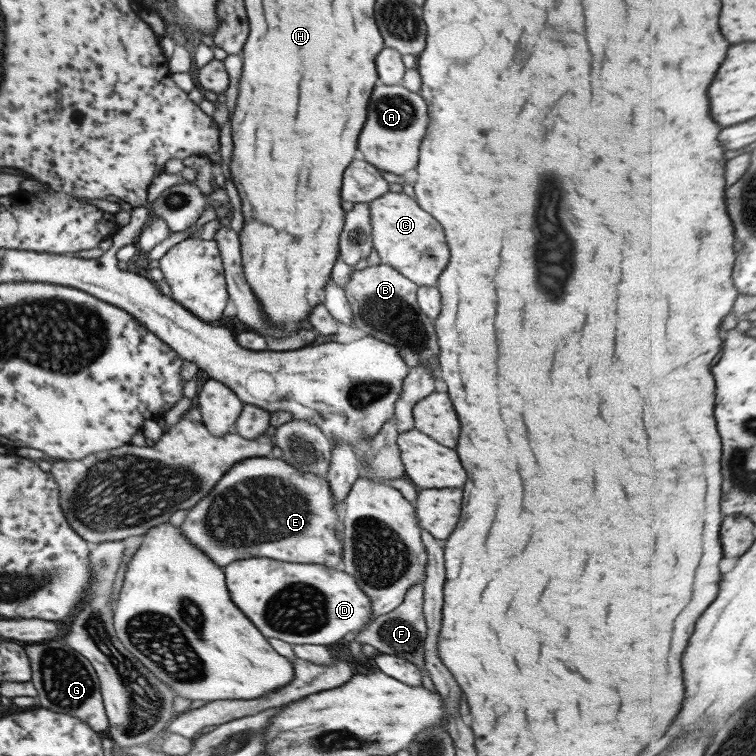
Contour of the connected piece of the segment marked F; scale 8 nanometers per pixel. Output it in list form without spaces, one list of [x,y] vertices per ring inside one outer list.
[[[424,583],[412,585],[405,594],[403,601],[398,608],[380,616],[370,622],[366,628],[362,629],[354,638],[354,641],[360,644],[368,643],[381,653],[391,655],[400,655],[409,661],[412,661],[424,674],[425,667],[425,643],[427,637],[427,622],[423,612],[424,606]]]

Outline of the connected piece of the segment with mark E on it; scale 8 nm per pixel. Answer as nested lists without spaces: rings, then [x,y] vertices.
[[[252,457],[232,466],[196,506],[190,508],[180,528],[217,565],[227,567],[232,561],[254,556],[300,564],[334,567],[343,560],[343,542],[336,536],[338,507],[326,478],[300,472],[281,458]]]

